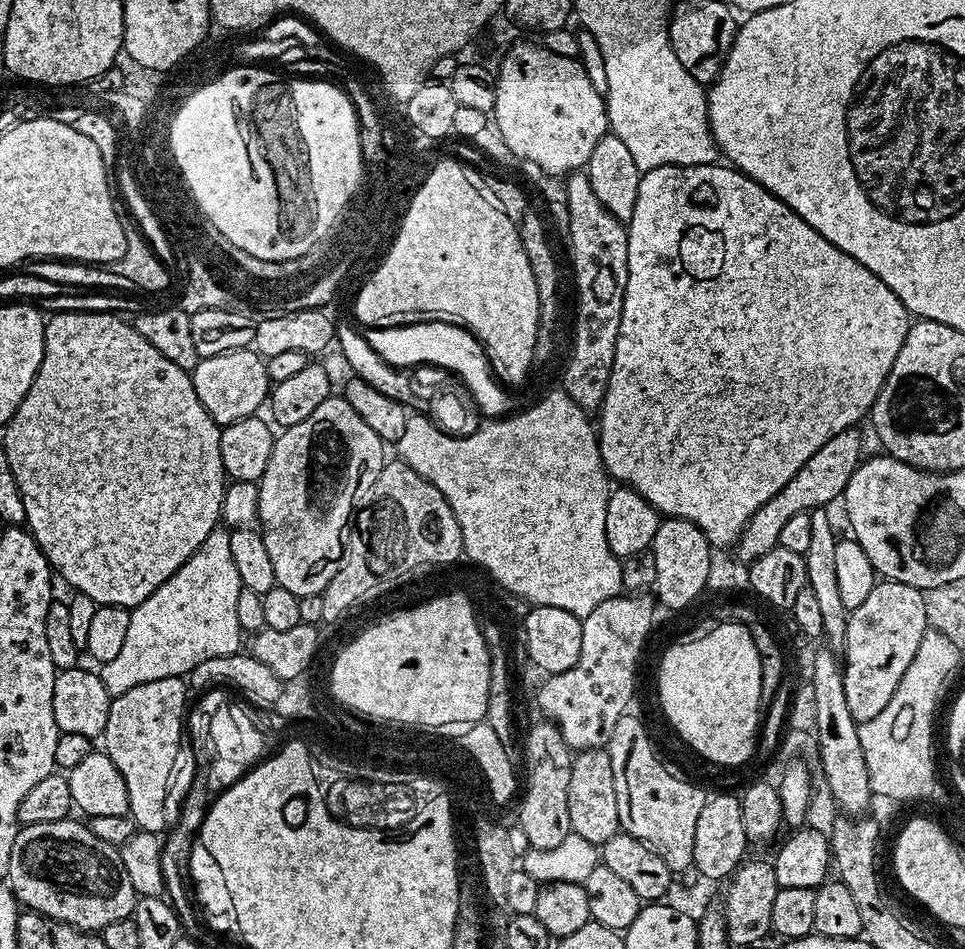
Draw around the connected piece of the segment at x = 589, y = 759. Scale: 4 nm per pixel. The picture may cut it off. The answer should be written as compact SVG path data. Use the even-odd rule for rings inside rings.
M607 747L586 748L575 753L570 774L570 826L586 842L602 846L621 831L614 794L614 766Z

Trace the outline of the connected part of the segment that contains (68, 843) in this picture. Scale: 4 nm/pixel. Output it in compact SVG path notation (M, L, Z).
M69 818L67 820L59 820L58 822L38 822L37 824L26 824L21 827L20 832L14 838L14 850L10 850L10 866L8 867L7 883L13 892L16 893L16 899L25 909L40 912L47 916L53 922L59 922L61 925L73 926L75 929L84 932L103 933L106 926L110 926L110 922L118 922L122 918L132 916L136 911L136 901L138 899L133 883L130 882L130 874L126 872L126 865L122 862L122 854L117 845L110 842L104 842L102 838L98 838L98 834L92 832L91 827L83 819Z

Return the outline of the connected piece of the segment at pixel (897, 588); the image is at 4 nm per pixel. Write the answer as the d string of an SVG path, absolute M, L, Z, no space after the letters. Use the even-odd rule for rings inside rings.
M881 579L874 590L870 590L866 602L849 611L842 667L846 706L850 706L854 719L863 722L886 710L886 702L894 698L894 690L898 690L906 666L914 662L918 646L929 628L924 592L893 580Z

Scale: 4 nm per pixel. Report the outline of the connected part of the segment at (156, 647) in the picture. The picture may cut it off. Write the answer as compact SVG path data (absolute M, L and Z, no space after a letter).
M218 526L190 554L190 558L174 573L146 602L130 611L130 626L122 650L99 669L99 676L111 697L126 694L126 690L134 690L134 686L142 686L142 682L154 682L158 678L171 676L187 677L202 662L210 658L234 656L241 651L242 633L238 626L237 603L240 593L238 569L234 566L234 557L230 554L230 531L227 527Z

